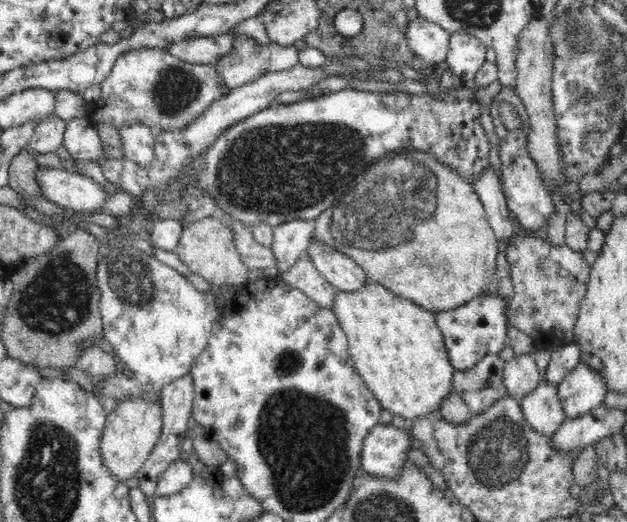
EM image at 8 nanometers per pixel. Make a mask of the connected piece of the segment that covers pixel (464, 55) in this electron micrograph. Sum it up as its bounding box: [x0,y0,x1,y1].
[445,31,486,84]

